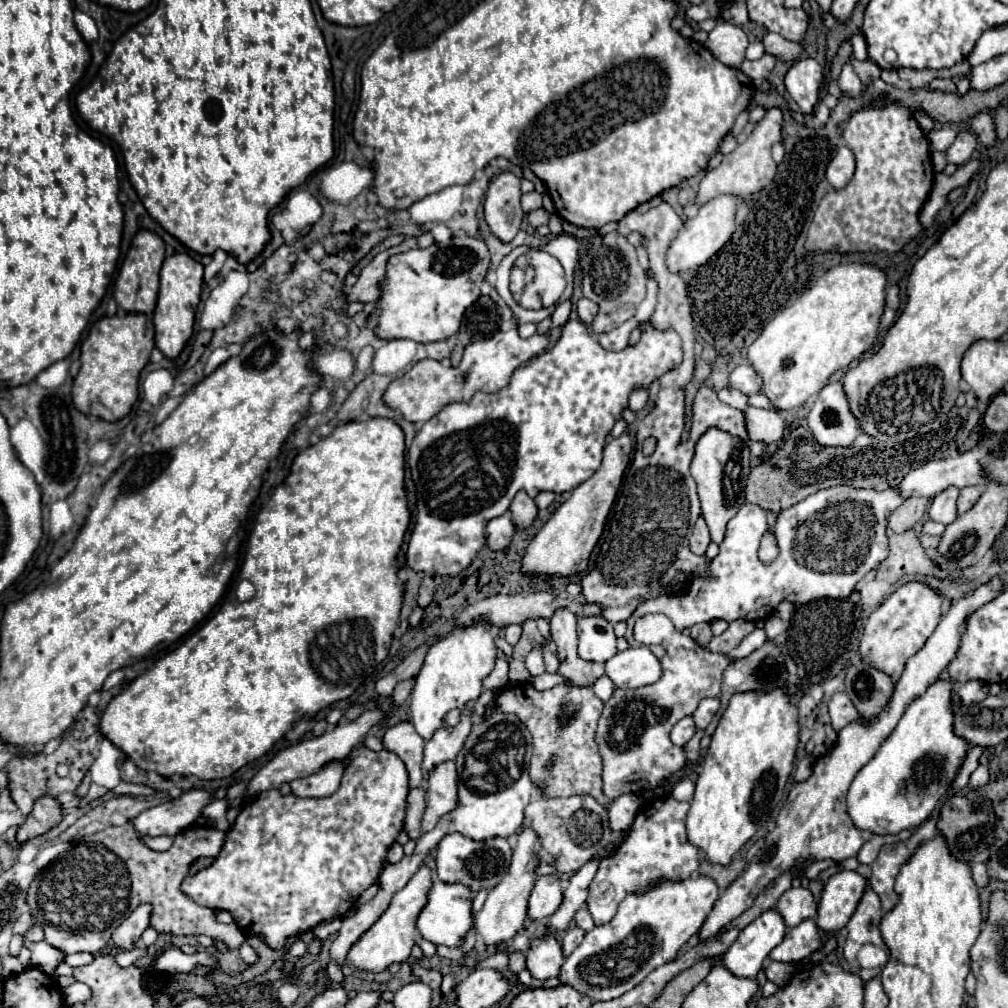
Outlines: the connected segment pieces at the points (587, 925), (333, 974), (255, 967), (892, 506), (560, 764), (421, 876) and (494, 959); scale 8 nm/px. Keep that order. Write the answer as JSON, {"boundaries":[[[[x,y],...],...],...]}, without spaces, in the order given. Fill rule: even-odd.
{"boundaries":[[[[581,907],[577,913],[575,913],[575,923],[581,927],[581,929],[585,929],[585,931],[591,931],[595,925],[593,925],[593,917],[591,917],[591,913],[585,909],[585,907]]],[[[329,961],[326,971],[331,981],[332,987],[334,987],[334,985],[341,985],[342,981],[345,979],[345,976],[341,972],[341,968],[339,965],[337,965],[337,963],[335,963],[335,961]]],[[[249,935],[247,937],[247,943],[253,947],[255,953],[257,953],[257,961],[243,973],[243,977],[247,977],[247,983],[251,983],[257,975],[261,975],[261,973],[265,973],[277,959],[281,959],[285,953],[287,953],[287,949],[283,947],[283,949],[273,949],[273,947],[269,947],[261,937],[257,937],[257,935]]],[[[901,477],[893,479],[891,483],[885,483],[881,489],[853,489],[849,485],[839,485],[839,487],[829,487],[829,489],[821,489],[815,495],[807,497],[805,501],[783,509],[777,517],[777,523],[769,529],[769,523],[765,519],[765,511],[759,505],[753,503],[745,503],[739,513],[727,523],[727,533],[725,539],[721,543],[721,551],[719,555],[711,561],[711,579],[693,579],[689,583],[689,587],[685,589],[685,593],[681,595],[659,595],[657,599],[647,599],[643,601],[637,611],[627,619],[627,635],[625,639],[631,643],[631,631],[633,625],[637,621],[637,617],[643,617],[647,613],[663,613],[667,615],[677,631],[689,629],[697,623],[711,623],[715,619],[723,619],[727,623],[743,619],[743,621],[765,621],[769,617],[773,617],[775,607],[781,601],[791,601],[795,605],[803,605],[815,599],[845,599],[849,597],[849,593],[855,589],[855,585],[877,565],[881,565],[887,555],[889,555],[889,541],[887,541],[887,519],[889,515],[901,507],[905,503],[905,497],[901,497],[901,493],[897,493],[897,485],[901,485]],[[773,533],[777,547],[779,547],[779,555],[777,559],[773,559],[769,565],[763,563],[759,559],[759,545],[761,539]]],[[[529,683],[511,685],[497,693],[495,701],[489,705],[485,717],[493,711],[515,713],[531,731],[533,737],[533,755],[529,765],[529,775],[535,785],[543,787],[545,797],[571,797],[571,795],[591,795],[595,799],[603,797],[601,791],[601,757],[595,743],[597,719],[601,715],[603,701],[589,687],[569,687],[557,685],[549,691],[535,691]],[[561,705],[579,705],[575,717],[567,723],[557,719]],[[555,759],[553,767],[547,767]]],[[[423,863],[417,869],[417,873],[411,877],[411,881],[393,895],[391,905],[379,917],[379,921],[369,931],[365,931],[363,937],[351,947],[347,961],[357,969],[379,973],[379,971],[387,969],[391,963],[403,963],[405,959],[409,959],[411,949],[415,945],[415,937],[417,937],[415,935],[417,933],[417,917],[419,917],[421,909],[425,907],[431,887],[433,887],[433,869],[427,863]]],[[[501,951],[501,953],[489,955],[489,957],[487,957],[487,959],[483,959],[481,963],[477,963],[477,967],[475,967],[475,969],[487,969],[487,967],[499,969],[503,975],[507,975],[507,977],[511,979],[511,983],[515,983],[515,981],[517,981],[517,975],[513,975],[513,973],[509,973],[509,971],[505,969],[505,967],[507,967],[507,963],[509,963],[509,953]]]]}

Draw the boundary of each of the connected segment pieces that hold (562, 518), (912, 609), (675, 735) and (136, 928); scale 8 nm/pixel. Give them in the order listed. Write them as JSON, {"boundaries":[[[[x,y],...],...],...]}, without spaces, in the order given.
{"boundaries":[[[[621,435],[619,439],[613,439],[605,445],[603,451],[603,463],[593,473],[591,479],[583,481],[577,489],[571,491],[571,497],[553,513],[553,517],[545,523],[545,527],[533,537],[529,543],[525,557],[521,559],[521,573],[527,577],[567,577],[573,579],[579,573],[587,571],[591,553],[603,535],[607,515],[615,503],[623,473],[631,459],[631,439],[629,435]]],[[[909,581],[901,585],[895,593],[891,593],[867,619],[865,633],[861,637],[859,653],[861,657],[875,665],[877,669],[885,671],[893,681],[897,681],[903,673],[903,665],[909,657],[913,657],[925,641],[935,631],[941,619],[941,607],[945,597],[921,581]]],[[[683,717],[675,727],[673,727],[673,731],[671,731],[671,741],[675,743],[675,745],[687,745],[689,743],[689,739],[695,735],[695,731],[697,731],[697,727],[695,727],[695,721],[693,721],[693,717]]],[[[139,905],[113,933],[113,945],[123,949],[133,949],[133,945],[139,941],[141,933],[151,927],[149,917],[153,913],[151,905]]]]}

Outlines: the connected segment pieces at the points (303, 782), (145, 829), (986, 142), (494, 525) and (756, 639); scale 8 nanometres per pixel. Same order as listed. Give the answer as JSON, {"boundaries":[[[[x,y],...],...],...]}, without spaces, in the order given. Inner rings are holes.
{"boundaries":[[[[343,763],[325,765],[319,773],[291,781],[291,791],[299,797],[329,797],[337,791],[343,775]]],[[[191,789],[183,793],[179,799],[171,799],[163,805],[151,807],[133,819],[139,835],[177,835],[191,823],[201,819],[203,809],[213,801],[213,795],[203,789]]],[[[979,113],[977,117],[973,117],[971,129],[977,133],[978,140],[985,149],[989,149],[997,143],[995,123],[993,123],[993,117],[989,113]]],[[[507,515],[495,517],[487,523],[487,531],[485,531],[485,539],[487,539],[487,547],[491,551],[505,551],[513,539],[515,533],[515,525]]],[[[757,627],[753,633],[749,633],[749,635],[741,641],[741,645],[739,645],[737,649],[733,649],[733,651],[729,653],[729,657],[731,657],[731,659],[741,659],[741,657],[747,657],[747,655],[749,655],[749,653],[753,653],[755,649],[759,649],[765,641],[767,641],[765,629]]]]}

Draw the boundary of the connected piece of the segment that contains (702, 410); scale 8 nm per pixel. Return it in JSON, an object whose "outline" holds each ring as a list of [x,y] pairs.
{"outline":[[[701,387],[695,403],[693,403],[693,421],[691,421],[691,435],[689,441],[683,443],[683,451],[681,453],[693,453],[695,445],[697,445],[697,437],[701,437],[701,433],[705,433],[705,429],[725,429],[725,433],[733,433],[733,437],[737,437],[739,441],[745,441],[745,445],[751,451],[753,459],[761,459],[767,453],[767,445],[765,443],[757,443],[753,439],[749,439],[747,429],[745,429],[745,417],[743,411],[729,407],[727,403],[723,403],[715,391],[711,391],[709,387]]]}

